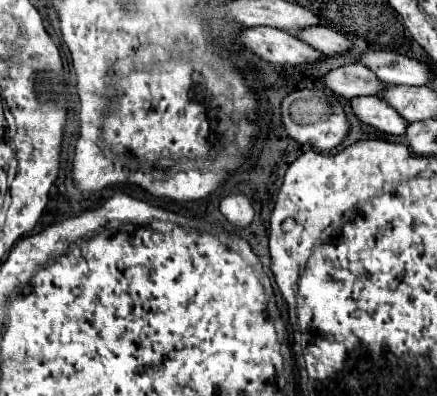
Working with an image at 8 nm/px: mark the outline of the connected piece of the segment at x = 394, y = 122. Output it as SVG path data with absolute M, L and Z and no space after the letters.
M355 98L355 100L351 100L351 106L353 106L355 116L361 122L365 122L381 132L401 136L401 134L405 134L405 130L409 126L409 122L381 98Z

